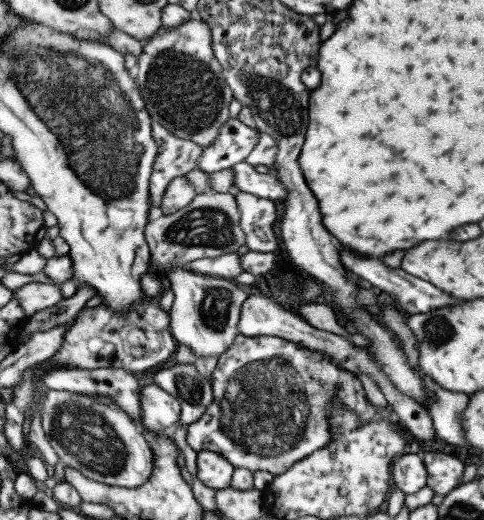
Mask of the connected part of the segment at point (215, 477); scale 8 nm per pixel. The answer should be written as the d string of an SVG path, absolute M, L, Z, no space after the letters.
M211 451L196 454L196 478L207 488L218 490L229 488L235 470L222 456Z

